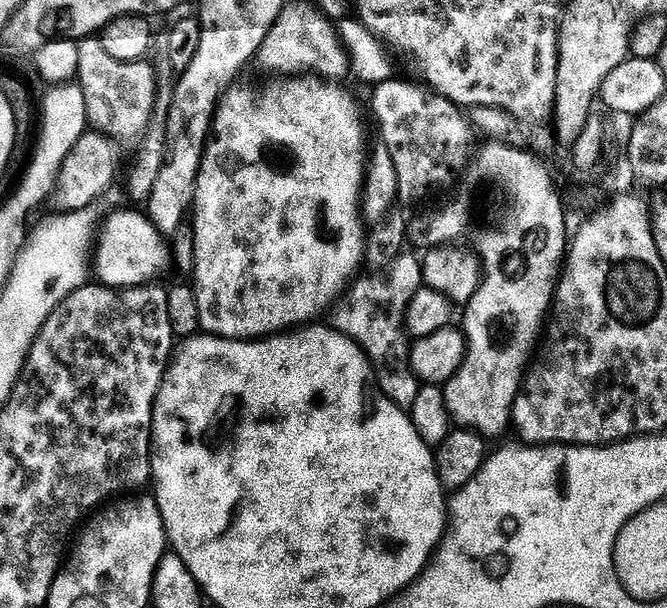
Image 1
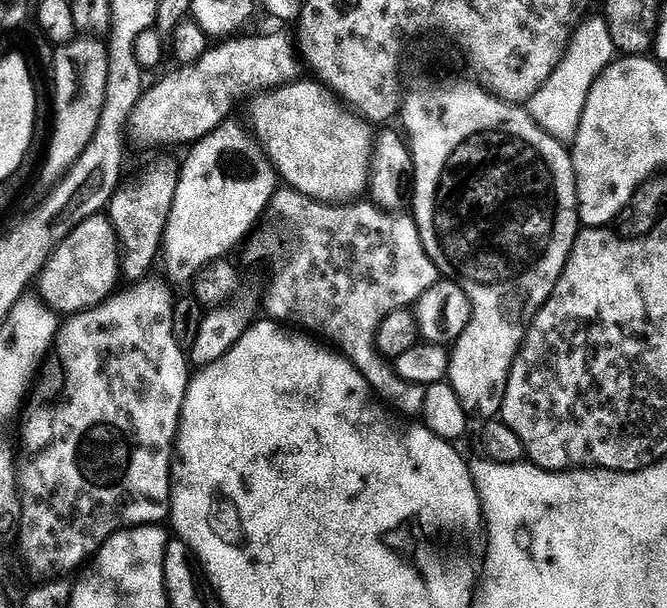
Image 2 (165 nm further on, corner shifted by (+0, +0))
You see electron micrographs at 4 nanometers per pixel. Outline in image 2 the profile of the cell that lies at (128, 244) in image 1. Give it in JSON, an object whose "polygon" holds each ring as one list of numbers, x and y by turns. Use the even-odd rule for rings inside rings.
{"polygon":[[107,215,90,216,55,245,38,277,38,285,44,290,44,302,57,314,75,314,85,308,94,308,117,291,116,279,119,281,122,276,122,247,116,237,116,228]]}

